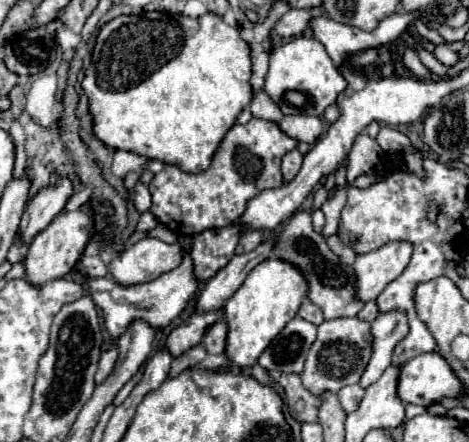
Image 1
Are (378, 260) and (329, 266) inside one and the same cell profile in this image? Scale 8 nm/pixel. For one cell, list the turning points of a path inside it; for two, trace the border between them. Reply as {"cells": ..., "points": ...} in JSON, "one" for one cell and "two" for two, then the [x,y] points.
{"cells":"two","points":[[352,265],[355,274],[355,301],[360,301],[364,303]]}

